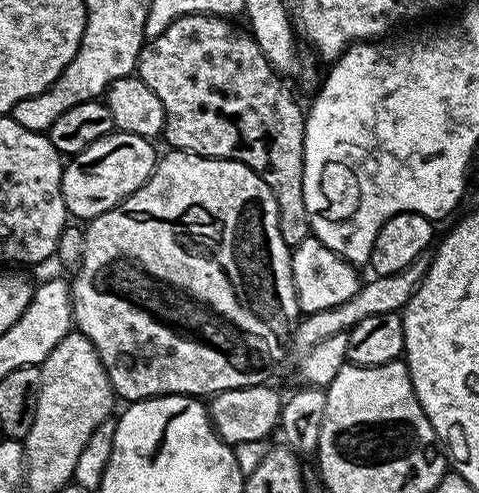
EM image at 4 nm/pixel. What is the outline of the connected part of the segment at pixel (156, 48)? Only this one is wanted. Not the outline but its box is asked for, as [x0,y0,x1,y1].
[136,16,311,250]

